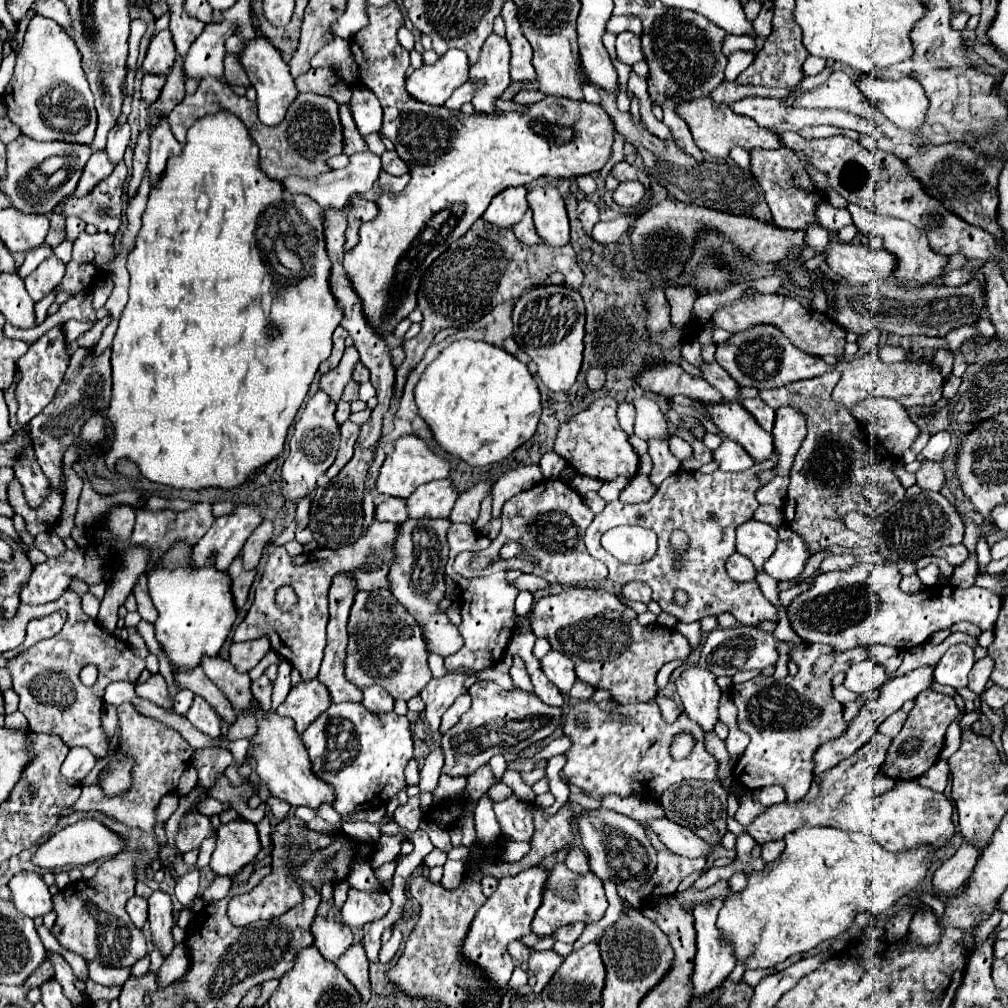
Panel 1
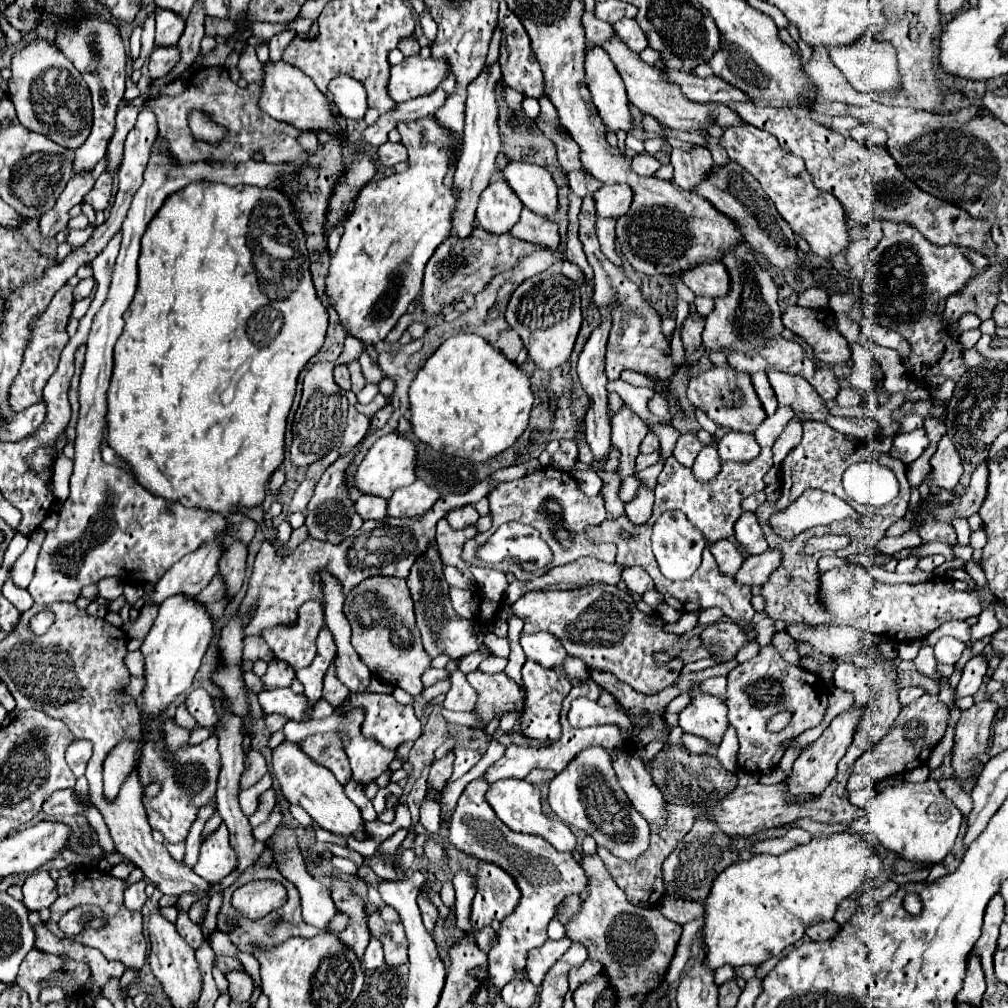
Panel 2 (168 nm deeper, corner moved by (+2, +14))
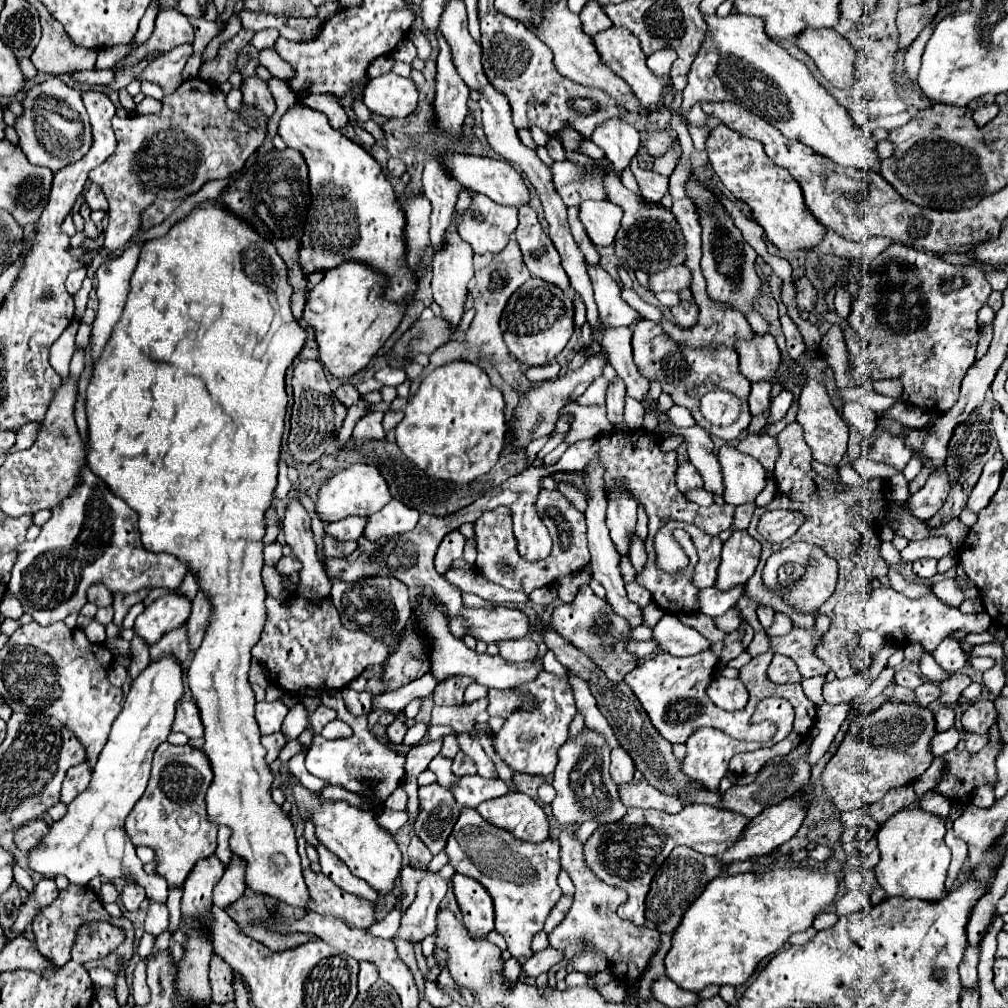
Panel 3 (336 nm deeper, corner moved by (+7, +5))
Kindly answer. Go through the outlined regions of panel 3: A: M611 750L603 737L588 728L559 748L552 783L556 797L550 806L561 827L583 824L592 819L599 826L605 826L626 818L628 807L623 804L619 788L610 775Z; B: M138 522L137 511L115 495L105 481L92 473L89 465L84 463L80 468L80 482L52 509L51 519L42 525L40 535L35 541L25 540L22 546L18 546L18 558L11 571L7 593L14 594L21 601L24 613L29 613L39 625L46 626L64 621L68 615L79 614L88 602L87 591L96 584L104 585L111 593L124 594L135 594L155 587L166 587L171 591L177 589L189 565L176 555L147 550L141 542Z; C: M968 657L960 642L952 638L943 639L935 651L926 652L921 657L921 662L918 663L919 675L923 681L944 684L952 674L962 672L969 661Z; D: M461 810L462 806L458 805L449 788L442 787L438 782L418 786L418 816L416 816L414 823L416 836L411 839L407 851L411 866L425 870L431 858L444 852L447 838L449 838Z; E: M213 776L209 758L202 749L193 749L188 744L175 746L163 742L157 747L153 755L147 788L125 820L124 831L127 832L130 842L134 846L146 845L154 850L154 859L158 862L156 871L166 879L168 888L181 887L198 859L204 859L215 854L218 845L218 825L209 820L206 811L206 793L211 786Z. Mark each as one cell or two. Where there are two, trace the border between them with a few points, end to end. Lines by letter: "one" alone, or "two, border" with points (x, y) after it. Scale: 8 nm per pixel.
A: one
B: one
C: two, border (932, 653), (934, 660), (951, 674)
D: two, border (416, 836), (426, 846), (434, 855)
E: one

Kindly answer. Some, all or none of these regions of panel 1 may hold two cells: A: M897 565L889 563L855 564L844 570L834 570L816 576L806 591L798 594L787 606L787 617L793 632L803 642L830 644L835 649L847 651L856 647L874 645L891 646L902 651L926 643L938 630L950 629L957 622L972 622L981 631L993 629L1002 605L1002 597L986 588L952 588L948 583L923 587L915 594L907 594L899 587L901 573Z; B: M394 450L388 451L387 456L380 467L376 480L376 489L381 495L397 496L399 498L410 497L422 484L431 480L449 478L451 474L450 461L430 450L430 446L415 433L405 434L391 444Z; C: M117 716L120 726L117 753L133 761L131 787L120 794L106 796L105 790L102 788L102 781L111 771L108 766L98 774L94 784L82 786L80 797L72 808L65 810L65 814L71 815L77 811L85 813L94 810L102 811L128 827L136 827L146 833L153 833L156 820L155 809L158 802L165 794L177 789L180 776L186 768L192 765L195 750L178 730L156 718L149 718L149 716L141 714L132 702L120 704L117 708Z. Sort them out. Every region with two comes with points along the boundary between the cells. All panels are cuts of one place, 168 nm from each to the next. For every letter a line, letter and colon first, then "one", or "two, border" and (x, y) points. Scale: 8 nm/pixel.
A: one
B: one
C: one

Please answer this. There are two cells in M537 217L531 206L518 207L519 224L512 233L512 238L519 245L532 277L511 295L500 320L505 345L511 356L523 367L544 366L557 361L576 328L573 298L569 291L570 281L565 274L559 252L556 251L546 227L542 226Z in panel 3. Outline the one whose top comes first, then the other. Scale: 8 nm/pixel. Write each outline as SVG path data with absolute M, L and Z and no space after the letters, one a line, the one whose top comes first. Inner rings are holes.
M523 205L518 207L519 224L514 233L512 233L512 238L519 245L525 265L531 272L532 277L539 277L543 281L553 283L556 287L569 290L570 281L565 274L559 252L556 251L546 227L542 226L537 217L536 211L531 206Z
M531 277L507 301L501 314L500 328L511 356L523 367L544 366L557 361L576 328L571 291L539 277Z

